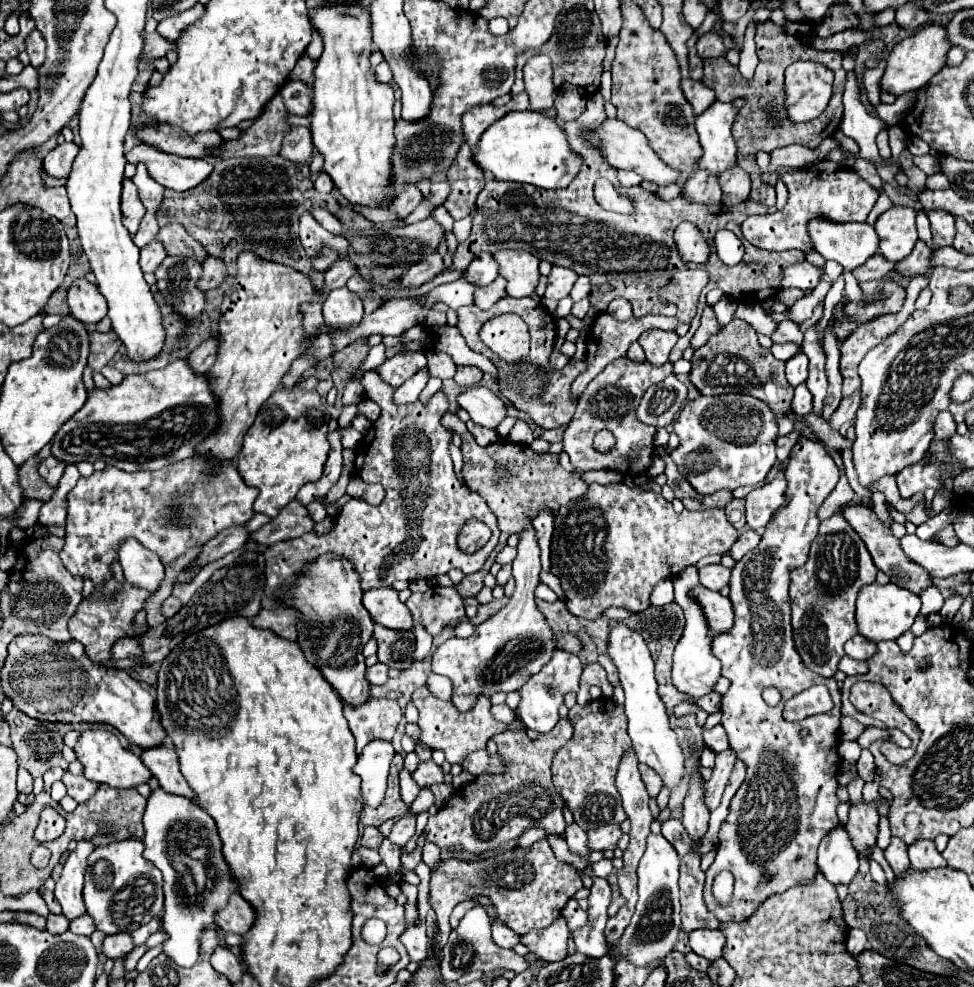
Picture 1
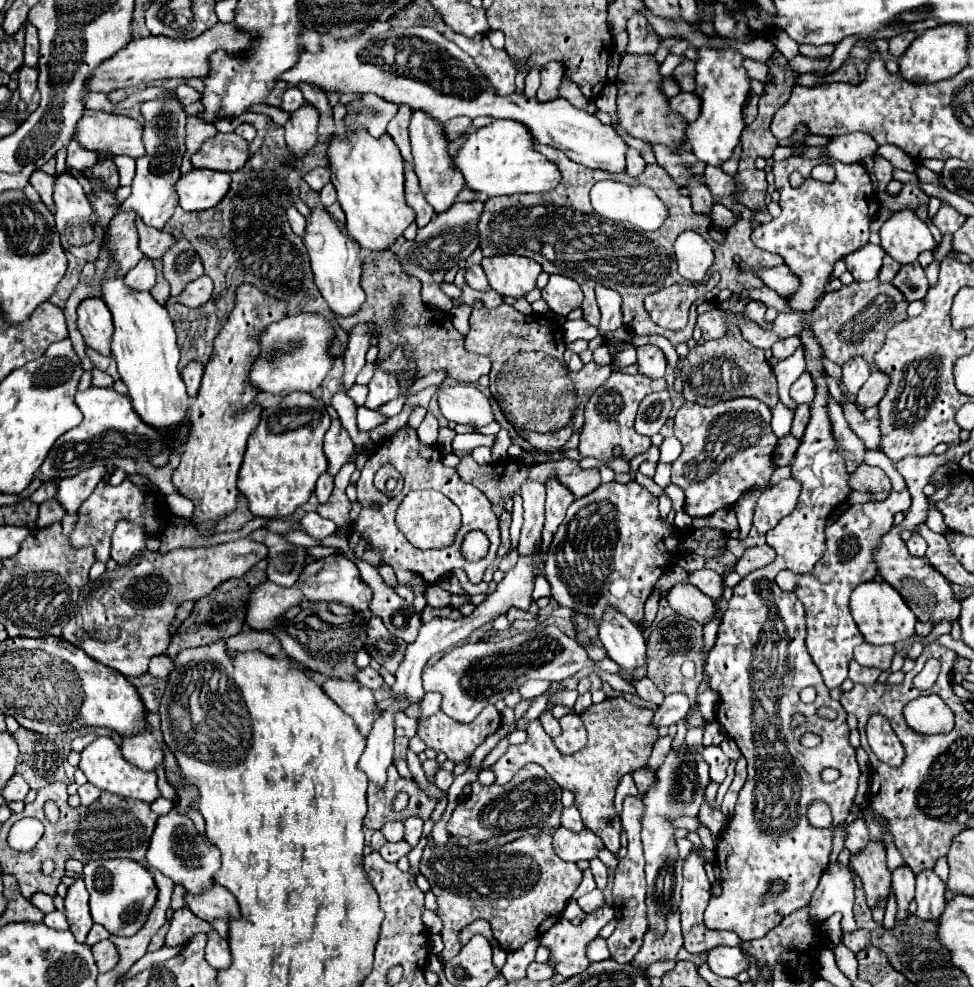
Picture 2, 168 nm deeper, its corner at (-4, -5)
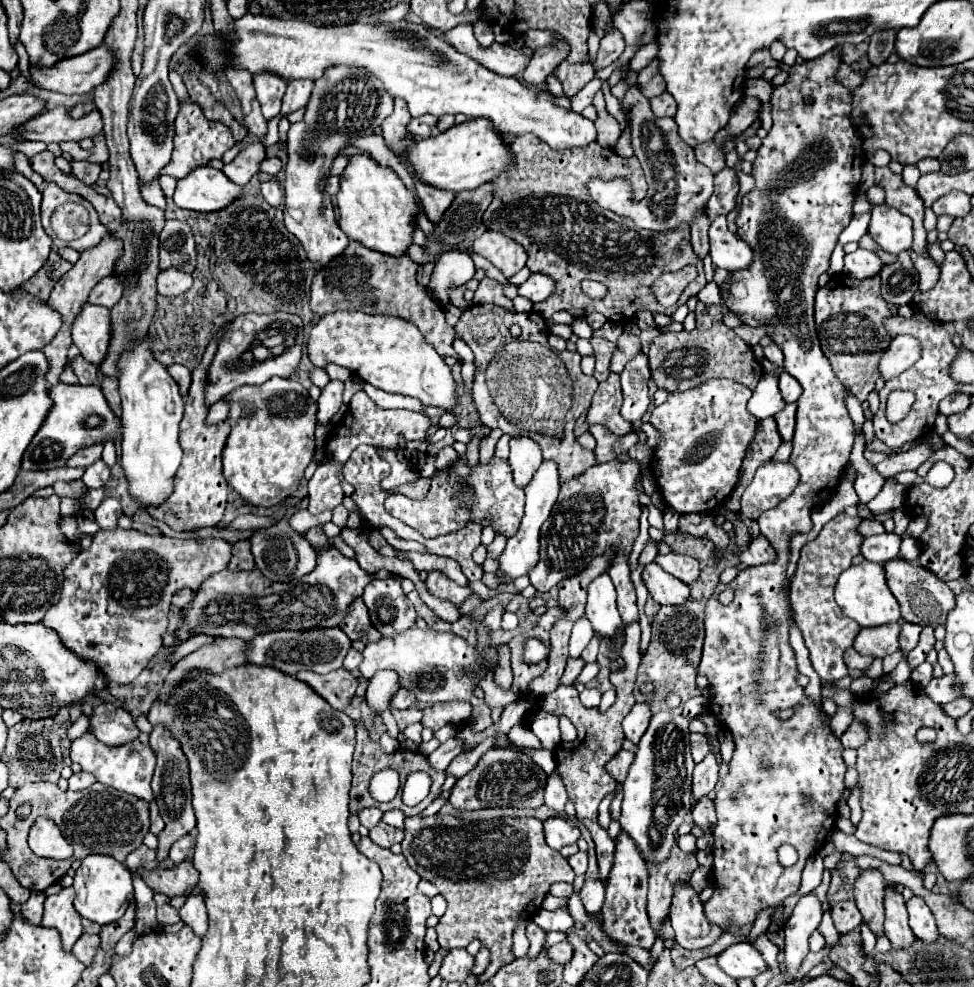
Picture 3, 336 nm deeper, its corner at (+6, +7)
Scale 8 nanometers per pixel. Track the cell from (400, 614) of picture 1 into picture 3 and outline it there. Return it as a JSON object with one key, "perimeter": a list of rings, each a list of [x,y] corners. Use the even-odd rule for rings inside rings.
{"perimeter":[[[374,579],[364,589],[362,599],[370,611],[372,625],[382,637],[394,637],[416,625],[416,611],[408,603],[398,579]]]}

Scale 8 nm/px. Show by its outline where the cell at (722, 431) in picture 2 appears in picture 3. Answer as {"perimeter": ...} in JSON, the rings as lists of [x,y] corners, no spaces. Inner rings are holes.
{"perimeter":[[[710,379],[696,389],[684,393],[670,393],[668,399],[652,411],[650,423],[664,433],[664,439],[654,449],[650,467],[668,507],[684,515],[684,513],[716,511],[724,505],[734,485],[738,483],[742,459],[756,435],[758,419],[750,415],[746,409],[750,397],[752,391],[742,383],[734,383],[730,379]]]}

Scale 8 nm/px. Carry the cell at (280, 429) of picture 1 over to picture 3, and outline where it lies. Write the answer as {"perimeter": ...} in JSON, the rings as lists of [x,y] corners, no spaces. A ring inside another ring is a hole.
{"perimeter":[[[272,377],[262,385],[246,385],[234,389],[226,397],[230,403],[230,415],[232,421],[232,433],[226,441],[222,461],[224,461],[224,477],[228,485],[242,495],[244,501],[260,507],[274,507],[282,503],[286,497],[290,497],[298,485],[300,479],[310,465],[316,449],[314,429],[316,429],[316,403],[310,399],[308,391],[296,381],[296,379],[284,379],[284,377]]]}

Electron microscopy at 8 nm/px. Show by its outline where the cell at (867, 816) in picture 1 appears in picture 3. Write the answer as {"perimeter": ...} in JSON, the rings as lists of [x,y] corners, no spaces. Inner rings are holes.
{"perimeter":[[[862,869],[854,881],[854,901],[874,935],[882,935],[884,923],[884,877],[878,869]]]}

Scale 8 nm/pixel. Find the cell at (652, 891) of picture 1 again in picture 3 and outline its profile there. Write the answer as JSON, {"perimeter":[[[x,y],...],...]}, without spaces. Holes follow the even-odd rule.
{"perimeter":[[[680,711],[656,713],[638,743],[636,759],[622,783],[624,801],[620,825],[636,841],[646,865],[662,865],[670,857],[676,831],[690,813],[694,761],[688,739],[688,719]]]}

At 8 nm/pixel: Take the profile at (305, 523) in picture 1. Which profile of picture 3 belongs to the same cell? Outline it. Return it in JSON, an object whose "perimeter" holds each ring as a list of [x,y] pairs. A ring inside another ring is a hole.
{"perimeter":[[[108,529],[92,537],[92,545],[82,549],[80,555],[66,567],[66,581],[60,601],[52,605],[42,623],[54,629],[62,643],[82,659],[92,659],[116,683],[132,683],[148,661],[162,647],[162,635],[168,627],[168,611],[172,595],[182,587],[198,589],[210,575],[224,571],[232,559],[232,541],[206,537],[206,539],[176,539],[154,537],[134,529]]]}

